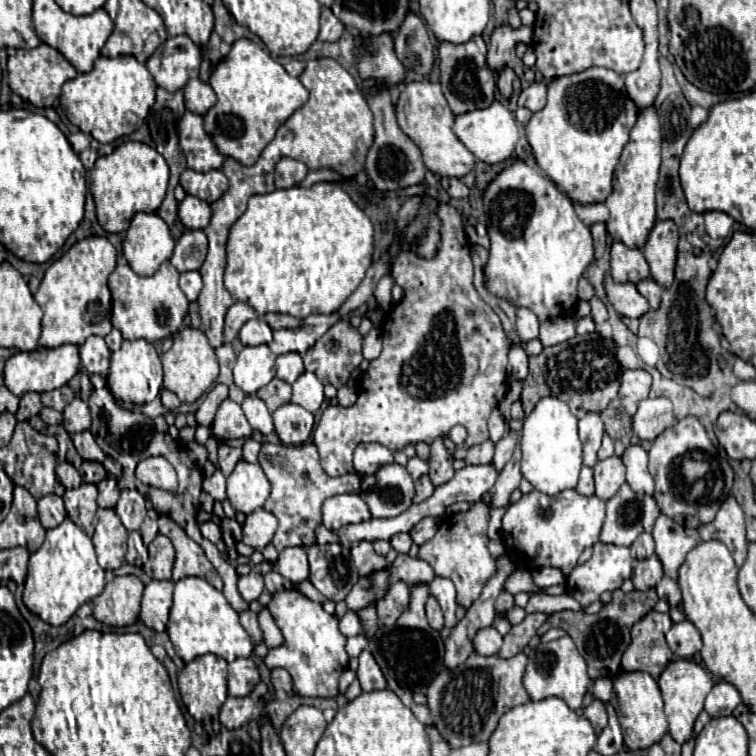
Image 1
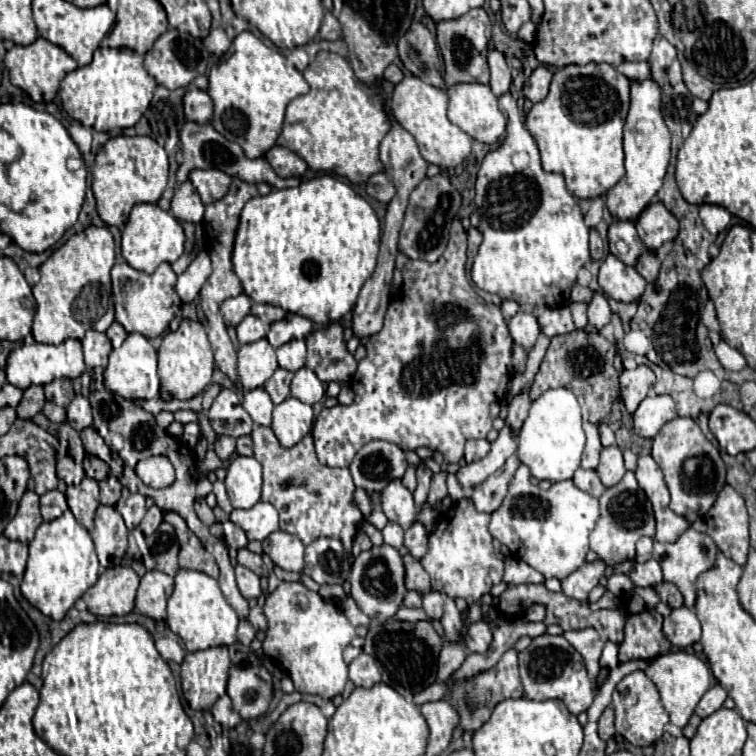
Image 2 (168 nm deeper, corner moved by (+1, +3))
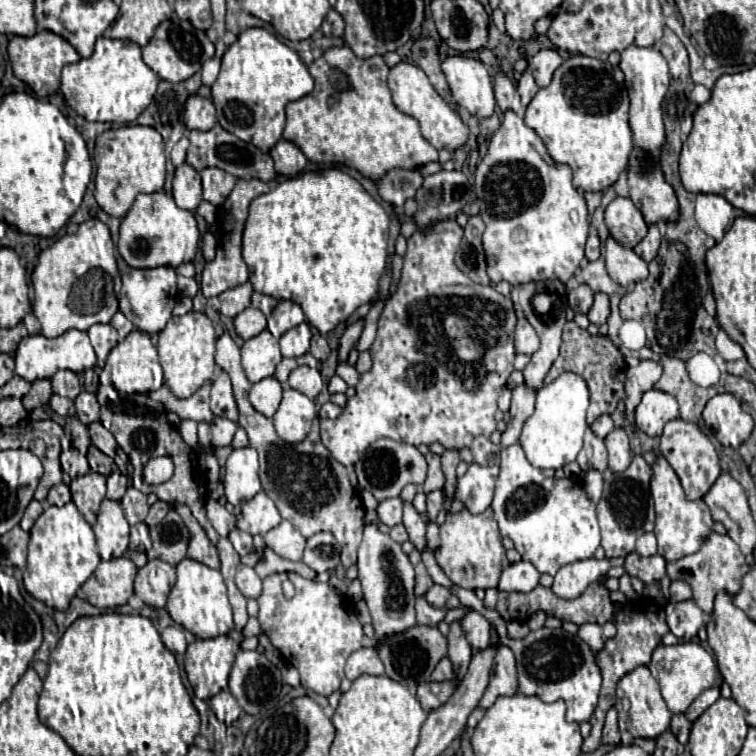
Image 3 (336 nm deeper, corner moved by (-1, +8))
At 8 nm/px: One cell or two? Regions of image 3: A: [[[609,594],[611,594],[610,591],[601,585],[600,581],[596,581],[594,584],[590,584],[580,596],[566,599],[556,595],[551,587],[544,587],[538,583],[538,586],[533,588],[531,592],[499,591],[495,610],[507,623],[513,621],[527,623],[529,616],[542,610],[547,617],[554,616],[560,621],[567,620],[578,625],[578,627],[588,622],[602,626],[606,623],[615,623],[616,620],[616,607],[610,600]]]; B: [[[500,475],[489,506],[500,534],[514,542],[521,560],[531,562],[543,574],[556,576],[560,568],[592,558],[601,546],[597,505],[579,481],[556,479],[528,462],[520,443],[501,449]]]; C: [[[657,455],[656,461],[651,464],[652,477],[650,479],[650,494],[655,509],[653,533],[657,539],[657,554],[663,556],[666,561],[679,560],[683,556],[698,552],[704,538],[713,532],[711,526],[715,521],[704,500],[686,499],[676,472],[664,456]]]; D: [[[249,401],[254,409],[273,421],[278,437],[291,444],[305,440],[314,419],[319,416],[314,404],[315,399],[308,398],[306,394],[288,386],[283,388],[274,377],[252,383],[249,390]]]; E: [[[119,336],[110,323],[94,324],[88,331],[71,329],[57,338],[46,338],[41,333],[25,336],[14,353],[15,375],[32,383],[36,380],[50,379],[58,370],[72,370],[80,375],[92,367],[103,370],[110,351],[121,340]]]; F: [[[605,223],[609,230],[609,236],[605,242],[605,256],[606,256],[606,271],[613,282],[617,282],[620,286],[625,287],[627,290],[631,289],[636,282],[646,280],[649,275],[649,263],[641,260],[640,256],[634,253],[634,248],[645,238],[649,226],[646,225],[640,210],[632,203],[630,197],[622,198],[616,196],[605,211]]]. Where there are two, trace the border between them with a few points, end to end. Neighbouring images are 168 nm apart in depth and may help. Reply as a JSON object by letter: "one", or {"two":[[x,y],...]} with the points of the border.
{"A":"one","B":"one","C":"one","D":{"two":[[284,388],[279,403],[272,418]]},"E":{"two":[[87,331],[86,333],[96,358],[95,366]]},"F":{"two":[[610,237],[622,244],[633,249]]}}

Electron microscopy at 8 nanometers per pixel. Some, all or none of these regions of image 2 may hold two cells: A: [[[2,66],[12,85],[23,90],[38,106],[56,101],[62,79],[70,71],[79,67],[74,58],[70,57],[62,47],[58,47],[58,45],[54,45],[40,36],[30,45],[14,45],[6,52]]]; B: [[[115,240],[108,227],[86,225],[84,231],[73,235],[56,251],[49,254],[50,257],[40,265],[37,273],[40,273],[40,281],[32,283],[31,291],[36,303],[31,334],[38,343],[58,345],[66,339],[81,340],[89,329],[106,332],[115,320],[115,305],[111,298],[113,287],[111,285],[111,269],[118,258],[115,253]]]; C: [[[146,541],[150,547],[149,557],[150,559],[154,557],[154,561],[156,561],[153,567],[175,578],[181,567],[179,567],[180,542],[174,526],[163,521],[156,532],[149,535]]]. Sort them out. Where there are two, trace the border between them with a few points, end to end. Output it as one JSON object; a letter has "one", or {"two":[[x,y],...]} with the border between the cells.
{"A":"one","B":"one","C":"one"}

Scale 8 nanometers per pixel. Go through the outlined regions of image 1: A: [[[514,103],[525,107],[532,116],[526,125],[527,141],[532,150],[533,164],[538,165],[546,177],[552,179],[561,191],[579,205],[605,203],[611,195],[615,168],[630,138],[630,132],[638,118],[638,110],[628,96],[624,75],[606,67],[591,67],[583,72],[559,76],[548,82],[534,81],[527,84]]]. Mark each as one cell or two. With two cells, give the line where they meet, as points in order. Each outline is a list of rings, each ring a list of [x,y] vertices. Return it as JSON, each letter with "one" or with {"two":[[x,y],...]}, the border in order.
{"A":{"two":[[547,82],[545,103],[540,109],[532,113]]}}

